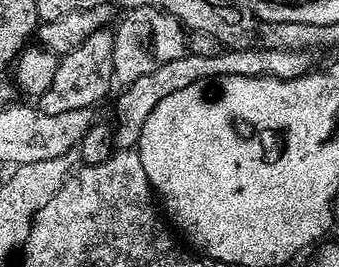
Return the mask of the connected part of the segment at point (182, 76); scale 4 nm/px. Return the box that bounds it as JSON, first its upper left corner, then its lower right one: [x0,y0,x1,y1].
[114,48,311,150]

